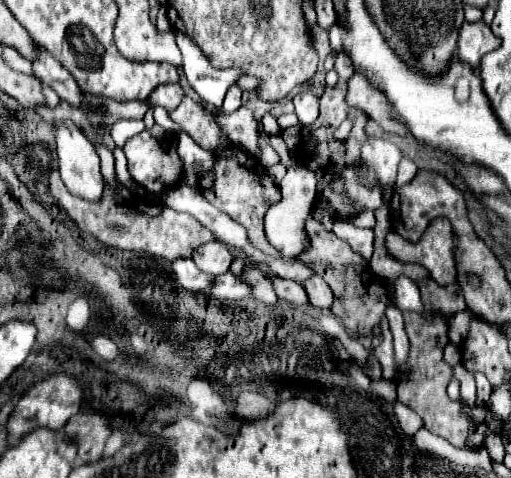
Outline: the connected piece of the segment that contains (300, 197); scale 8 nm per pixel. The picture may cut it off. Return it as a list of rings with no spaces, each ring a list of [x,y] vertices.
[[[304,164],[290,166],[284,180],[280,182],[280,192],[282,192],[282,200],[278,204],[270,206],[266,212],[266,220],[264,220],[266,238],[282,254],[282,258],[286,262],[294,262],[296,256],[302,250],[306,250],[306,246],[308,246],[304,222],[310,214],[310,200],[314,200],[314,196],[316,196],[316,174]]]

